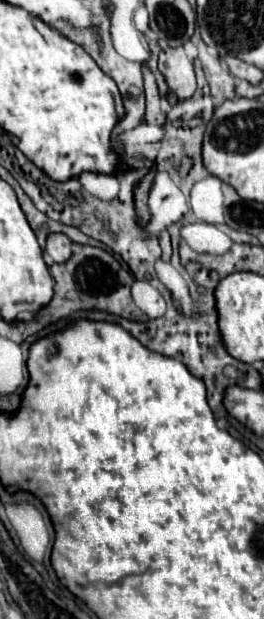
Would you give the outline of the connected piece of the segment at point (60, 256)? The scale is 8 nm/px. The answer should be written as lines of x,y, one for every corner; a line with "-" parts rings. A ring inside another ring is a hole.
49,234
45,252
51,256
55,264
65,264
73,254
73,242
63,234

